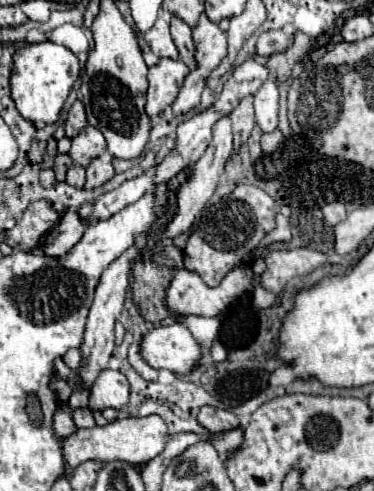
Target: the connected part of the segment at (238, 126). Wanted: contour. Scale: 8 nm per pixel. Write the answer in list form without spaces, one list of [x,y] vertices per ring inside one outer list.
[[[247,96],[239,102],[239,106],[229,114],[233,122],[233,138],[235,146],[247,142],[253,126],[255,126],[255,110],[253,110],[253,96]]]

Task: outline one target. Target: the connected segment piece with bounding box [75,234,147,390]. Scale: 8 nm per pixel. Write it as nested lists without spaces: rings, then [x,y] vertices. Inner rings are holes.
[[[141,234],[137,236],[135,244],[125,250],[103,274],[101,274],[101,280],[97,284],[97,290],[95,290],[95,298],[93,298],[93,304],[91,304],[91,310],[89,310],[89,318],[87,318],[87,324],[85,324],[85,334],[83,334],[83,344],[81,344],[81,368],[75,370],[75,374],[79,376],[81,384],[77,386],[79,390],[87,390],[95,378],[99,376],[101,370],[107,368],[107,362],[113,354],[113,348],[115,348],[115,336],[113,336],[113,326],[117,322],[117,316],[119,312],[123,310],[123,302],[125,302],[125,292],[129,288],[129,276],[131,276],[131,266],[133,266],[133,260],[135,256],[139,254],[139,250],[143,250],[147,244],[147,236]]]

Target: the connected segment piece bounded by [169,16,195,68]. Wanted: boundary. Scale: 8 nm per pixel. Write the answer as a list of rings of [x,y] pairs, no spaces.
[[[177,16],[171,18],[171,38],[179,50],[179,56],[181,60],[187,64],[187,66],[195,66],[195,60],[193,60],[193,52],[195,52],[195,46],[193,46],[193,40],[191,40],[191,28]]]

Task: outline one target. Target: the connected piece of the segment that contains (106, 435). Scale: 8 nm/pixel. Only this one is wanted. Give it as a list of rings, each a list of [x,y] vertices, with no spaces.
[[[145,416],[145,418],[117,418],[107,426],[95,426],[89,430],[77,430],[69,438],[63,440],[63,456],[71,468],[77,468],[85,460],[125,460],[131,464],[147,464],[153,460],[167,442],[167,426],[159,416]]]

